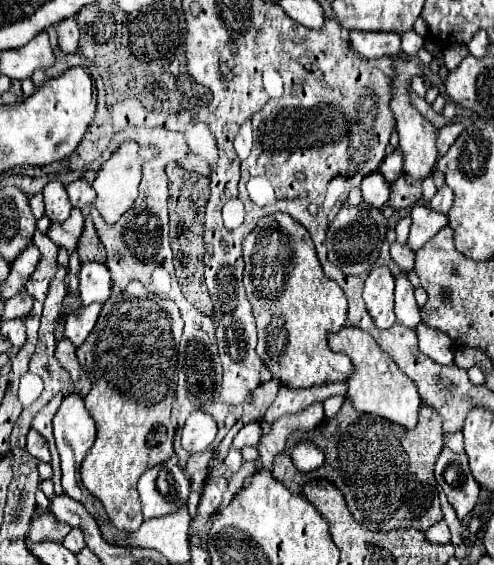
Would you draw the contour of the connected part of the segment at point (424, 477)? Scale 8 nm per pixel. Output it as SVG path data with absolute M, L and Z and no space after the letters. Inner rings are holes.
M346 399L334 417L324 417L322 423L318 427L314 427L312 431L304 433L302 439L310 439L318 447L322 447L326 459L324 459L322 467L308 471L308 473L302 473L294 467L288 453L278 453L274 457L274 471L272 473L282 483L286 483L286 487L292 493L300 493L304 483L308 483L312 479L328 479L344 493L344 499L346 499L348 509L352 511L354 519L364 523L366 527L376 527L376 531L378 529L390 531L392 527L420 527L420 531L426 531L442 519L438 489L436 489L436 481L434 481L434 463L436 463L436 459L442 451L442 445L444 445L442 443L442 419L430 405L426 405L426 403L420 405L418 425L416 425L416 429L408 431L408 429L404 429L388 419L368 415L368 413L358 413L352 407L350 399Z

